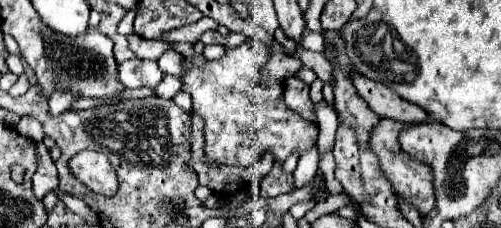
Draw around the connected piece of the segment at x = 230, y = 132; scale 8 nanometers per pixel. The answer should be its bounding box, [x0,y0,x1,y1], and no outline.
[182,40,318,166]

